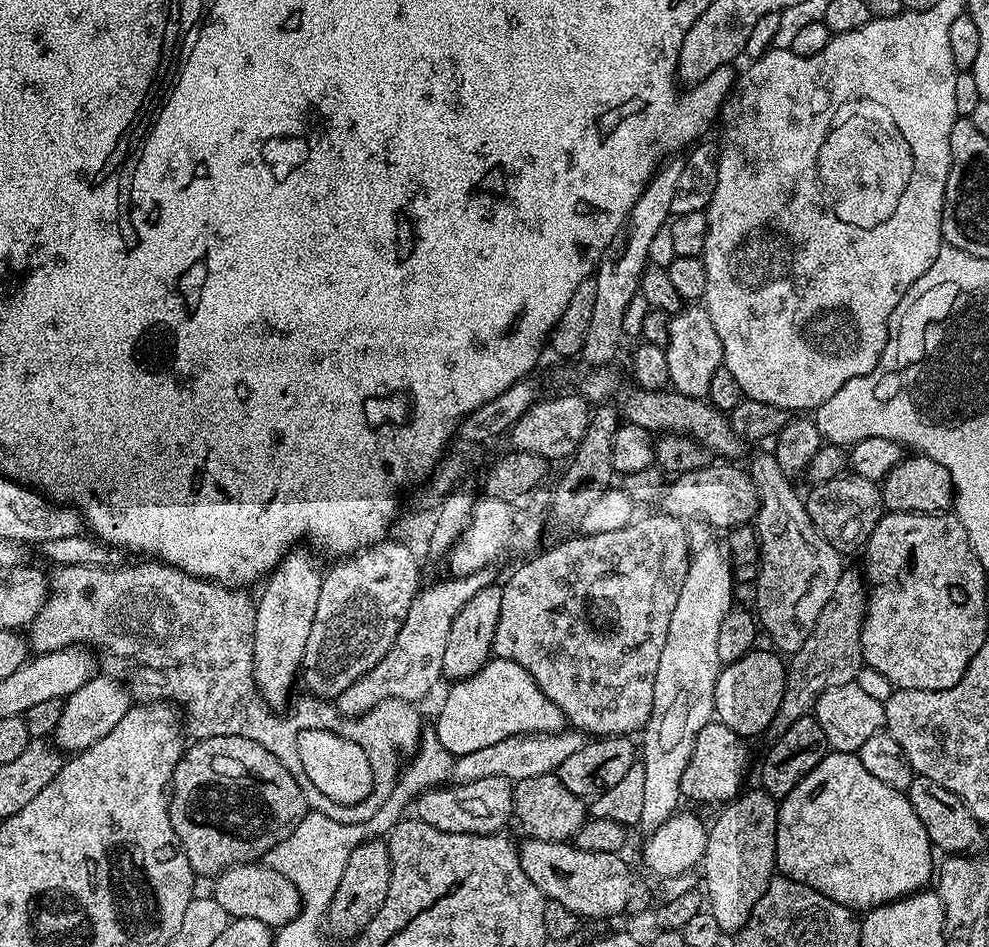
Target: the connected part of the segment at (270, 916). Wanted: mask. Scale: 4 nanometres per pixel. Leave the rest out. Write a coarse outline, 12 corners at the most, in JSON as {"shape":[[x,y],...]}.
{"shape":[[260,862],[215,877],[229,917],[273,930],[297,919],[300,891]]}

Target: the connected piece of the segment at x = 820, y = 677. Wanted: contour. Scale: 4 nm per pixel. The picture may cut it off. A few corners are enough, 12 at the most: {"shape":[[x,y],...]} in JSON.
{"shape":[[841,571],[786,664],[769,737],[864,664],[865,577]]}

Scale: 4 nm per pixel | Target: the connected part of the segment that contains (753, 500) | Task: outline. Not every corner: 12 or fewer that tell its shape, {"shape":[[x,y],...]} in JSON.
{"shape":[[732,462],[677,475],[659,511],[731,530],[755,521],[760,492]]}

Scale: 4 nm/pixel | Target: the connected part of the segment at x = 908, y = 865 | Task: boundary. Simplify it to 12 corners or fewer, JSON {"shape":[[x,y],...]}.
{"shape":[[829,751],[779,801],[777,869],[847,908],[934,876],[907,795]]}

